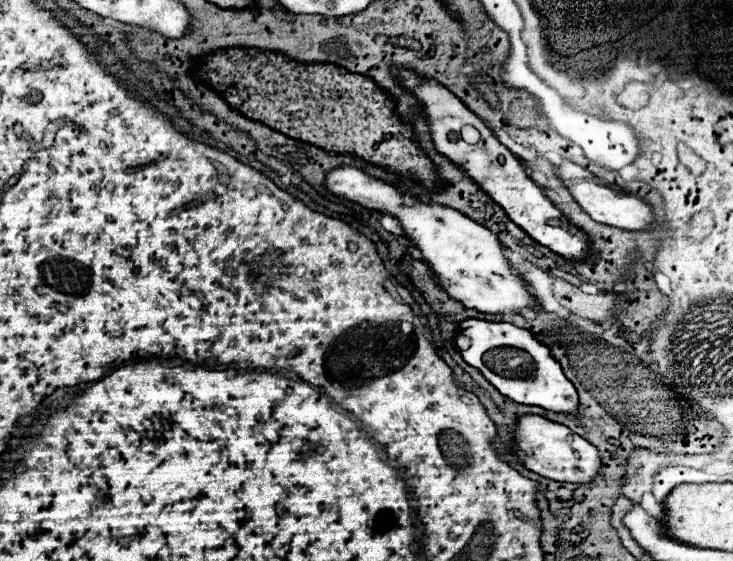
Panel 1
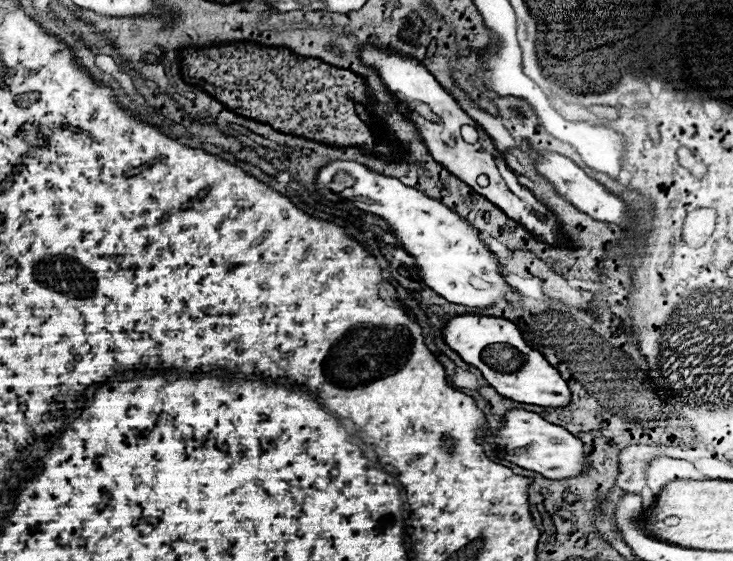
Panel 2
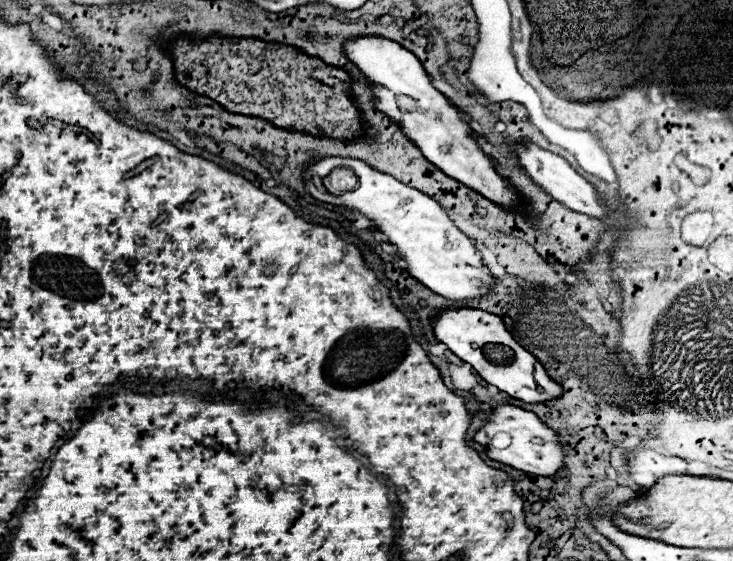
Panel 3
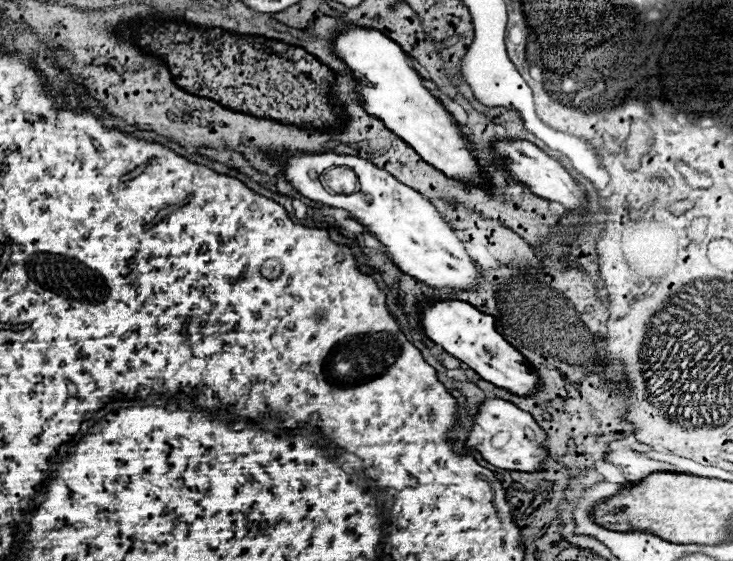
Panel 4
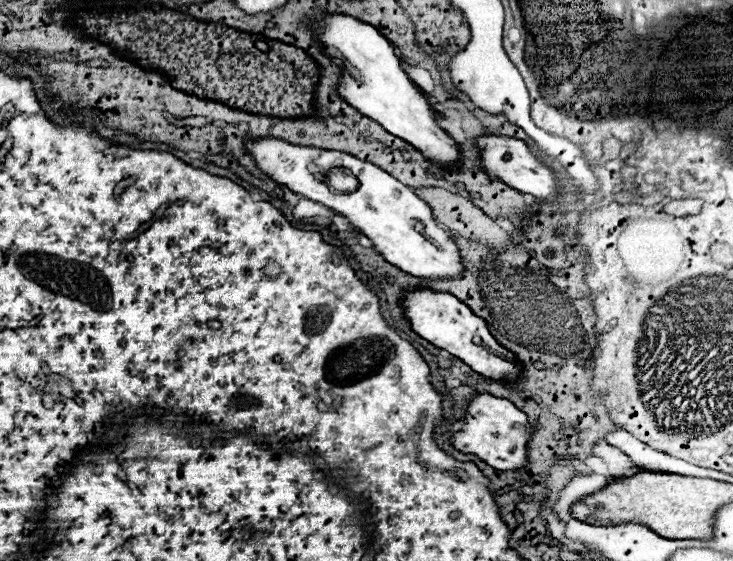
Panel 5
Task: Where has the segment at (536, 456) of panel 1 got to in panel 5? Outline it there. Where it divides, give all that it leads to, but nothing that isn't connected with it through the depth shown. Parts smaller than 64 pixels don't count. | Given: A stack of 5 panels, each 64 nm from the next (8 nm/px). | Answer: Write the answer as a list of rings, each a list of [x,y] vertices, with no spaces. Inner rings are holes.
[[[476,394],[470,400],[466,422],[462,430],[454,434],[452,444],[464,454],[476,454],[496,470],[518,470],[528,464],[528,442],[532,434],[534,428],[530,426],[528,416],[510,400],[496,398],[492,394]]]

